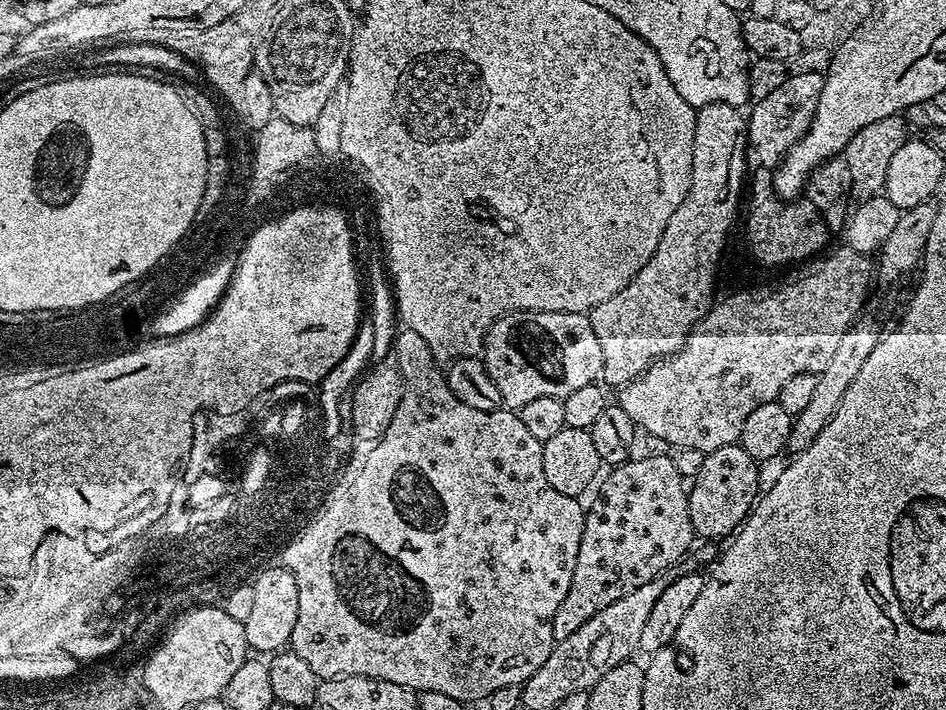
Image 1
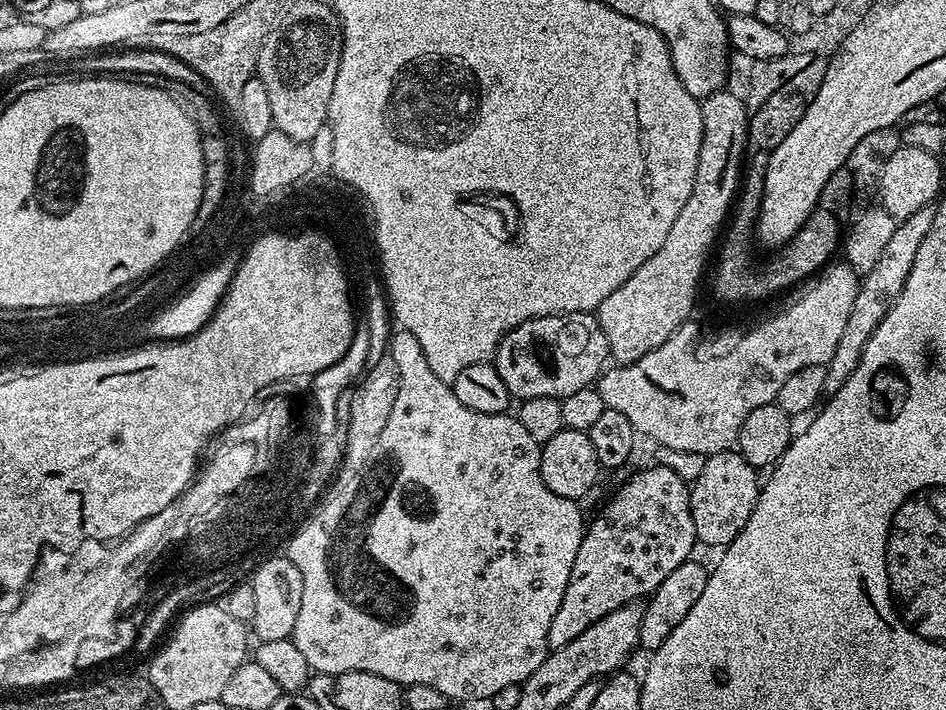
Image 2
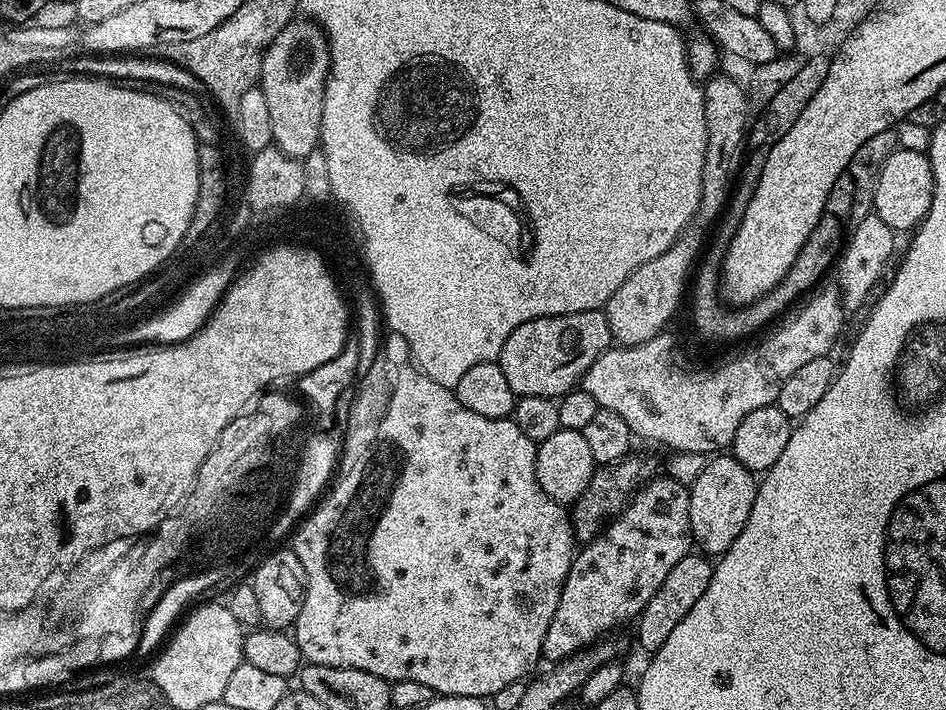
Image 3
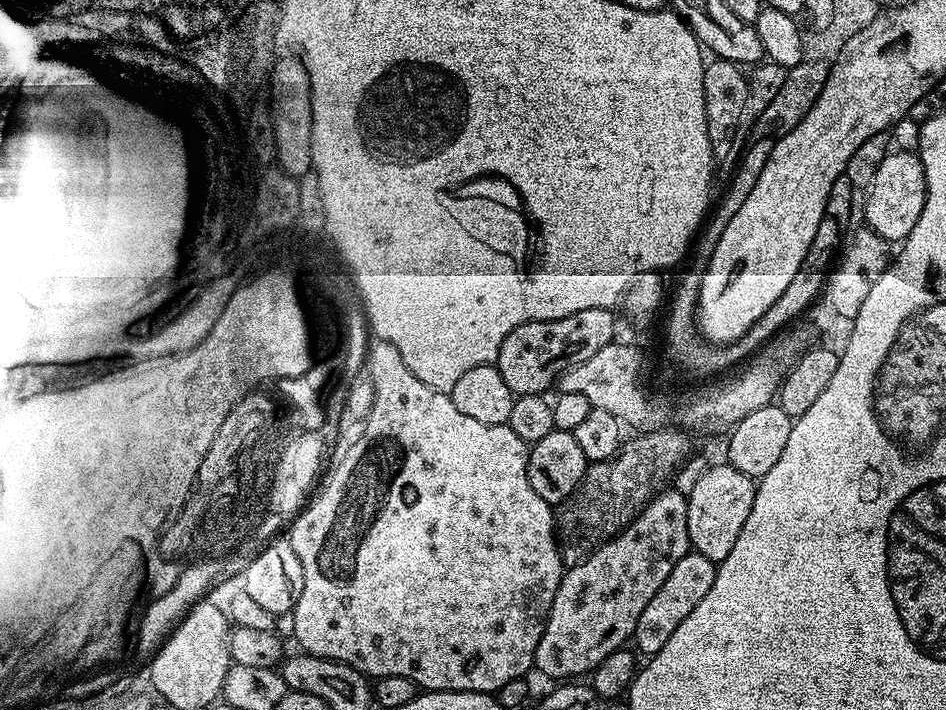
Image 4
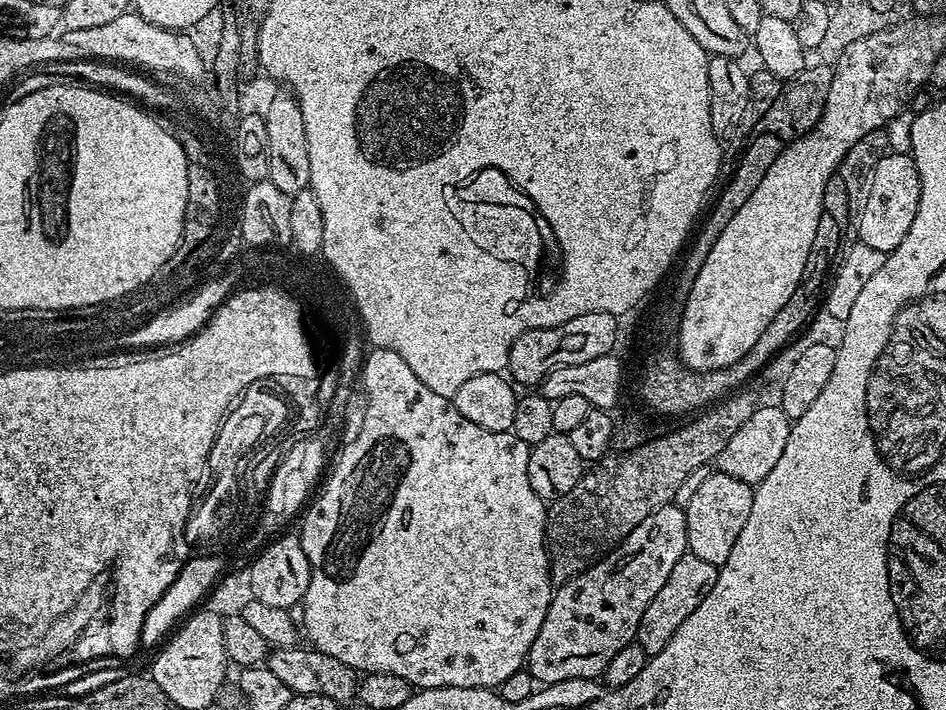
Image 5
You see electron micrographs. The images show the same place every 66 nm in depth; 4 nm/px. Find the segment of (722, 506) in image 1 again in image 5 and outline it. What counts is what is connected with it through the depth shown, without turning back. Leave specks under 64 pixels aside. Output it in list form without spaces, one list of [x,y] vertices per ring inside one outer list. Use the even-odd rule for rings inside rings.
[[[719,470],[709,471],[706,482],[698,486],[694,498],[690,498],[684,508],[688,551],[711,564],[724,564],[726,558],[730,558],[734,542],[738,542],[738,534],[742,534],[742,526],[746,526],[746,518],[750,518],[753,491],[753,485],[738,482],[738,478],[730,478],[730,474]]]

